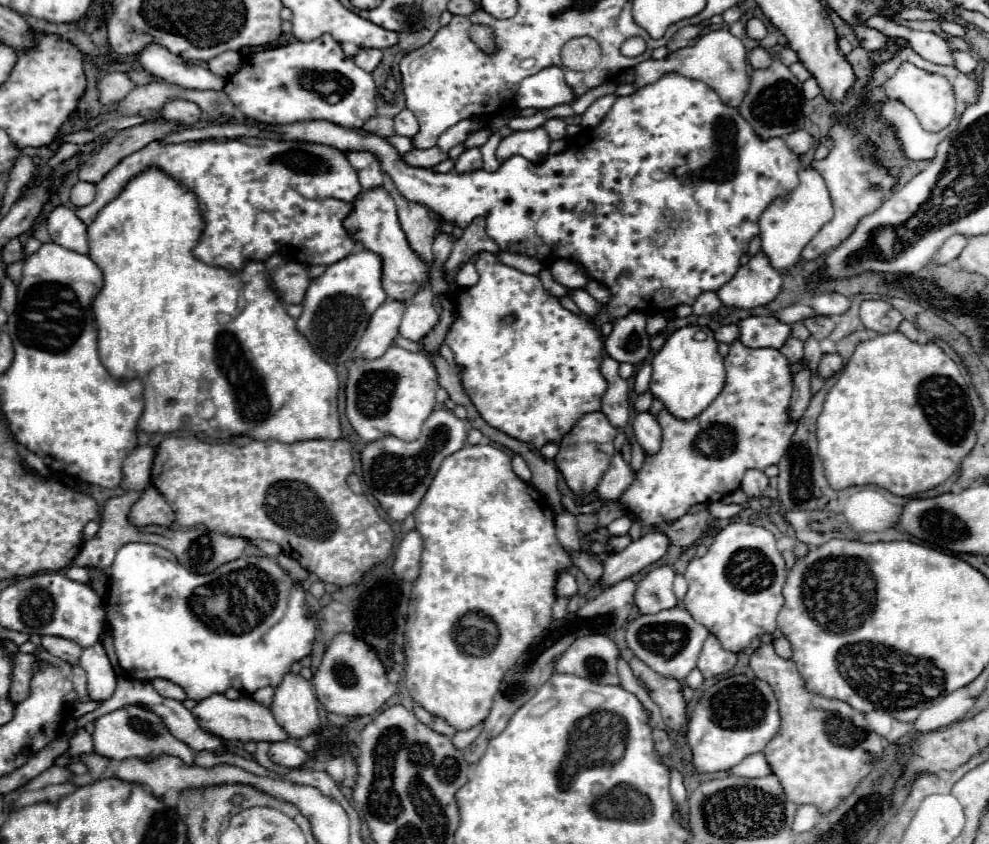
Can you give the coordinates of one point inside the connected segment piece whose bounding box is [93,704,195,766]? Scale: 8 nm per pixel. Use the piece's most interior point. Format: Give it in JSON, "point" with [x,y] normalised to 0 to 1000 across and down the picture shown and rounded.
{"point":[132,867]}

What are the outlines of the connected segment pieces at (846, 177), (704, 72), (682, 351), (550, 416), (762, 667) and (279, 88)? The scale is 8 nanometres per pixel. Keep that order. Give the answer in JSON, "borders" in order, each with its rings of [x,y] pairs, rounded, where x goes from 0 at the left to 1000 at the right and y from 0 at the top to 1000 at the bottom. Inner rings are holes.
{"borders":[[[[844,147],[840,152],[838,161],[844,168],[842,178],[838,180],[838,185],[834,190],[830,190],[830,192],[822,190],[820,197],[834,211],[834,218],[840,227],[840,237],[844,244],[844,256],[812,294],[812,299],[810,299],[812,308],[826,308],[830,301],[838,299],[840,294],[846,294],[854,282],[858,282],[858,277],[862,277],[867,263],[873,256],[881,254],[883,249],[887,249],[887,244],[891,244],[893,232],[905,220],[905,211],[901,211],[893,199],[887,199],[881,192],[883,173],[879,168],[875,168],[873,161],[867,161],[860,152],[854,152],[852,147]]],[[[719,36],[719,38],[711,40],[709,45],[705,45],[703,52],[693,55],[693,57],[683,59],[683,62],[676,62],[674,69],[652,71],[652,73],[644,76],[640,102],[650,104],[650,102],[666,95],[666,90],[674,88],[674,85],[685,85],[689,90],[713,97],[717,104],[721,104],[727,111],[729,121],[733,121],[735,126],[743,126],[743,128],[749,123],[753,109],[757,107],[753,55],[747,45],[739,43],[735,36]]],[[[693,386],[687,389],[676,398],[672,410],[660,422],[660,445],[658,445],[658,464],[662,472],[666,472],[672,483],[691,498],[703,495],[709,491],[729,464],[733,455],[733,436],[731,436],[731,422],[725,417],[727,405],[723,403],[721,393],[717,389],[709,386]],[[711,393],[713,400],[705,400],[705,396]]],[[[486,299],[480,315],[484,334],[472,346],[470,341],[462,344],[458,351],[462,363],[460,379],[450,400],[450,408],[460,419],[460,429],[468,434],[466,457],[494,505],[541,533],[555,524],[563,526],[589,491],[608,486],[608,474],[614,464],[614,450],[606,438],[610,427],[610,398],[592,374],[571,367],[563,353],[555,351],[543,327],[503,310],[496,299]],[[513,372],[521,372],[517,384],[507,382]]],[[[769,763],[761,775],[759,775],[759,794],[763,796],[763,803],[769,803],[771,808],[778,808],[782,813],[782,820],[786,822],[788,832],[788,846],[790,846],[790,865],[780,874],[780,879],[774,884],[771,893],[776,896],[782,917],[790,924],[794,941],[798,948],[804,953],[824,953],[828,962],[838,962],[842,960],[852,945],[856,945],[867,929],[879,917],[883,900],[887,900],[893,893],[893,882],[891,874],[879,865],[873,844],[867,844],[858,834],[844,829],[844,827],[834,827],[830,822],[822,822],[814,815],[814,808],[804,789],[802,782],[794,782],[786,777],[782,763]]],[[[335,40],[254,64],[240,88],[230,95],[225,109],[232,111],[232,118],[242,133],[262,145],[294,147],[302,142],[333,142],[353,152],[365,152],[371,140],[379,137],[381,116],[375,88],[365,83],[355,69],[349,69],[345,52]]]]}

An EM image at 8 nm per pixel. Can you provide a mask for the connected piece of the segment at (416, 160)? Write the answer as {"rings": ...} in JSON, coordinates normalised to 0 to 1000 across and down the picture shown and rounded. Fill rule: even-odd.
{"rings":[[[440,173],[440,175],[434,175],[434,178],[422,178],[422,175],[420,175],[420,178],[412,180],[407,187],[410,187],[412,194],[416,194],[416,197],[424,197],[424,199],[438,199],[438,197],[442,197],[444,192],[452,190],[454,182],[446,180],[446,178]]]}

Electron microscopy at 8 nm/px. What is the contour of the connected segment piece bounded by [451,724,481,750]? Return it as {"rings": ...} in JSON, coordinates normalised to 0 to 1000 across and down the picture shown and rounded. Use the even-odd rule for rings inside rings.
{"rings":[[[482,858],[482,860],[478,860],[478,863],[474,863],[474,865],[464,865],[458,874],[456,874],[456,879],[462,884],[462,886],[472,886],[476,879],[480,879],[480,874],[486,870],[486,858]]]}

